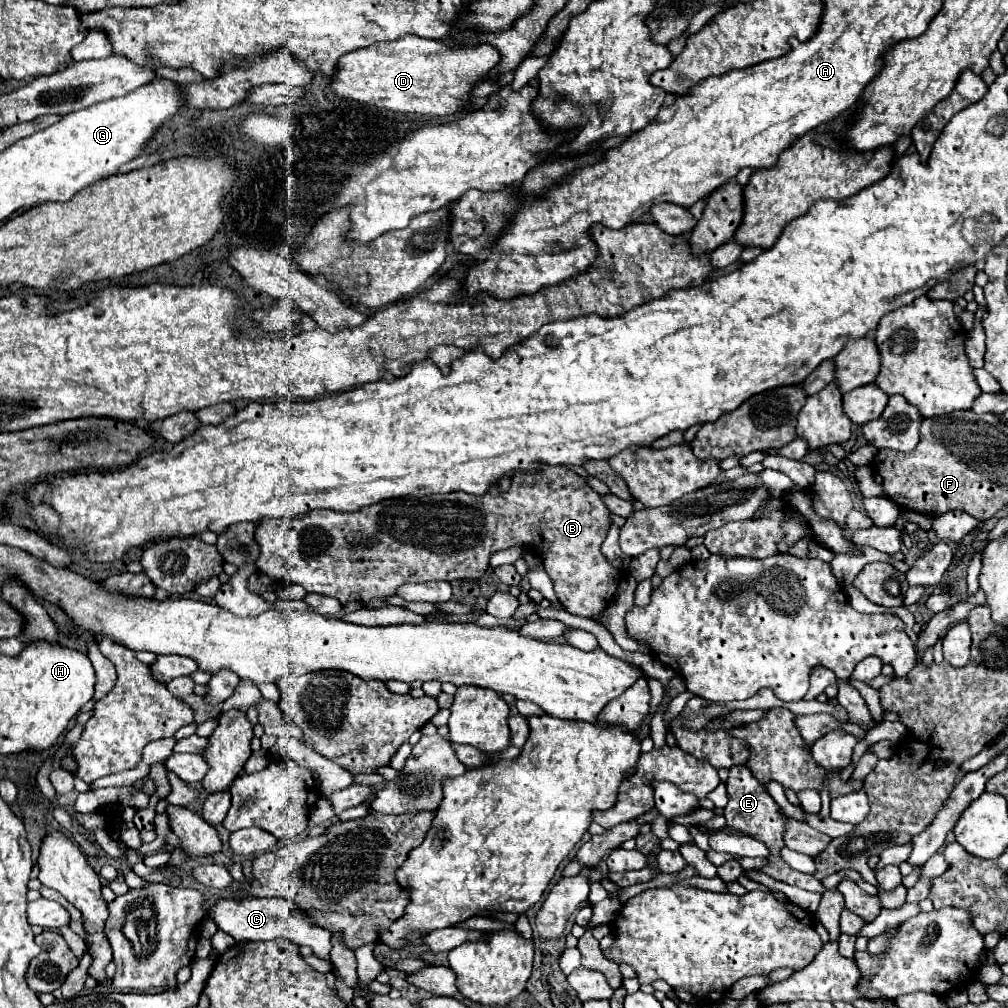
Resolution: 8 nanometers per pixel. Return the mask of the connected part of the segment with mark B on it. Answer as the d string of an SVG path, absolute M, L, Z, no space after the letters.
M544 465L540 473L516 473L508 493L500 493L492 487L486 495L448 493L432 497L402 497L380 501L372 507L364 507L356 513L336 513L328 509L316 509L304 517L296 517L290 523L286 519L264 519L256 529L256 541L260 545L260 557L256 567L260 573L276 581L290 581L302 585L306 593L320 593L346 605L358 601L368 605L376 597L388 597L396 593L396 587L404 583L426 581L478 581L490 567L490 557L496 551L510 547L530 547L536 551L554 583L554 591L566 611L580 617L592 617L600 613L614 597L622 571L608 563L600 545L612 525L610 511L600 501L600 495L568 467Z

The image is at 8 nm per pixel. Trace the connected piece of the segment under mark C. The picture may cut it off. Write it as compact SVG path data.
M280 897L242 899L242 901L220 899L218 903L212 905L210 913L206 913L204 919L214 921L218 931L228 933L236 941L270 941L270 939L278 939L278 937L288 937L288 939L296 941L298 945L308 945L318 959L330 961L330 949L332 949L330 933L326 929L314 927L310 923L310 919L300 909L292 907L292 903L288 903L286 899L280 899Z

